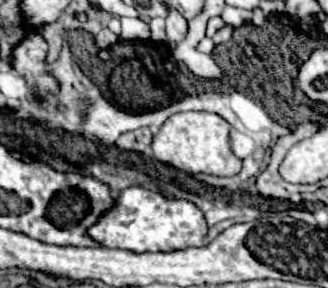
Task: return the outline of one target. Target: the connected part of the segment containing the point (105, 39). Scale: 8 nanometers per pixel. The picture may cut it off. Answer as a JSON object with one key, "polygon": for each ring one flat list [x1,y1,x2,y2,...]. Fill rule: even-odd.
{"polygon":[[108,28,102,29,95,37,95,42,99,48,109,49,109,45,113,45,117,43,119,40,119,36,113,34]]}

